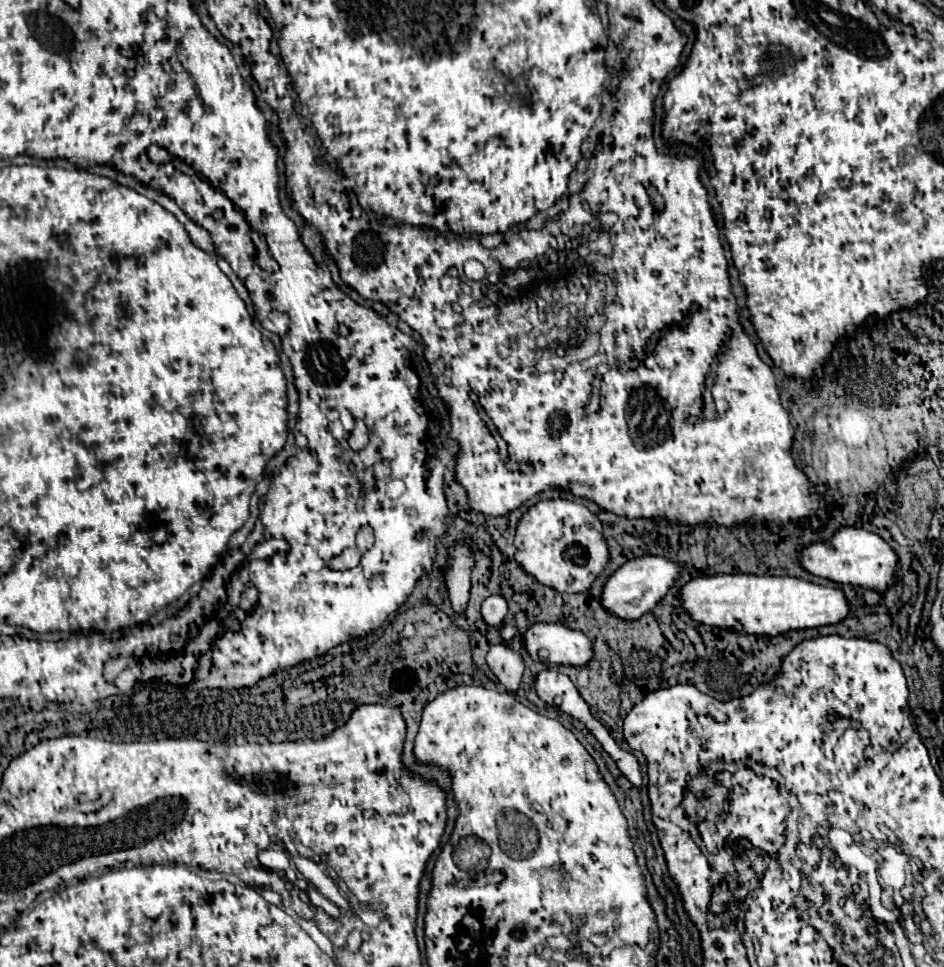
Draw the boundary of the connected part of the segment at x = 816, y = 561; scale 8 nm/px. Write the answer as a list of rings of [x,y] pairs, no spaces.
[[[840,528],[826,542],[812,542],[798,554],[800,566],[820,578],[838,582],[838,584],[854,584],[874,590],[886,590],[894,582],[894,550],[876,534],[866,532],[862,528]]]

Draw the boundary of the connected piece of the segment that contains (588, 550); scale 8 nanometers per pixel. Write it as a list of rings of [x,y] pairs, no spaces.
[[[544,500],[534,504],[518,522],[516,560],[540,584],[556,592],[588,594],[592,582],[610,562],[610,550],[602,536],[602,522],[586,506],[570,500]]]

